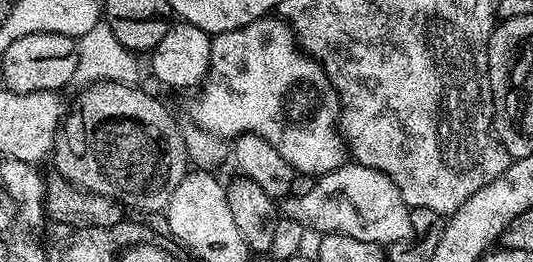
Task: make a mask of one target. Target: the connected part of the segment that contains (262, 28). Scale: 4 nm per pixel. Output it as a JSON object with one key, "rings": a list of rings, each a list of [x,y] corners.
{"rings":[[[264,16],[246,26],[212,35],[209,68],[200,90],[201,95],[189,106],[194,127],[224,140],[232,140],[238,134],[259,136],[267,140],[267,144],[271,144],[271,148],[275,148],[298,174],[320,176],[346,161],[347,147],[339,129],[342,105],[337,90],[320,62],[301,49],[292,26],[280,16]]]}

